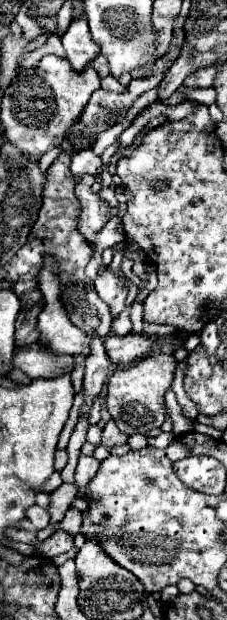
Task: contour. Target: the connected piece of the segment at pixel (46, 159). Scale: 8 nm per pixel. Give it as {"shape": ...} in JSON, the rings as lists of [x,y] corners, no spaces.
{"shape":[[[59,147],[53,148],[52,150],[44,154],[44,156],[42,156],[42,158],[40,159],[39,166],[42,170],[44,180],[46,180],[46,171],[50,168],[60,152],[61,149]]]}

